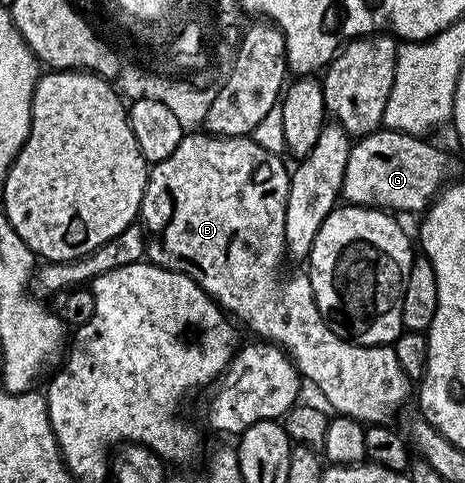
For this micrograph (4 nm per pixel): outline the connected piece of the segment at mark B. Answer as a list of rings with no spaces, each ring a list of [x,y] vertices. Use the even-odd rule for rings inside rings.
[[[200,131],[200,133],[188,132],[181,139],[181,143],[177,143],[177,151],[173,151],[173,155],[169,155],[169,159],[154,162],[147,174],[147,186],[145,187],[141,210],[142,224],[149,234],[147,237],[147,257],[152,265],[161,265],[165,269],[172,269],[192,277],[223,308],[223,312],[234,318],[240,326],[248,325],[259,336],[256,338],[269,339],[270,344],[278,345],[294,361],[295,368],[299,370],[300,378],[304,382],[312,381],[319,388],[320,395],[335,408],[334,412],[336,414],[352,417],[354,421],[364,422],[368,426],[390,422],[390,417],[406,403],[407,396],[410,393],[412,396],[413,393],[412,382],[405,375],[405,371],[401,371],[401,363],[397,363],[394,348],[390,345],[357,345],[354,341],[346,341],[343,337],[338,337],[317,307],[310,276],[291,277],[288,281],[283,281],[282,275],[279,274],[279,268],[282,267],[283,261],[285,262],[287,252],[285,207],[289,199],[289,183],[291,182],[288,166],[283,166],[283,159],[280,154],[270,153],[259,146],[250,136],[217,137],[206,131]]]

